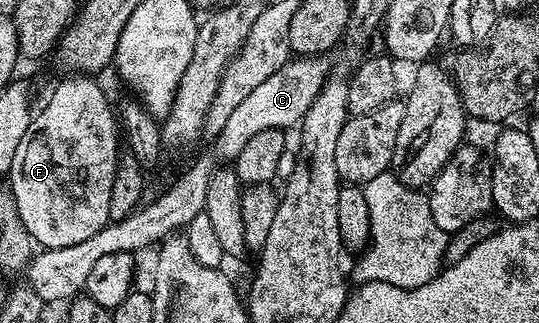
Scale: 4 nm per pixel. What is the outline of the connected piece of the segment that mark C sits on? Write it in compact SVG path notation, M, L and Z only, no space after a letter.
M327 56L296 57L265 79L261 85L233 110L221 133L213 138L212 153L202 154L160 197L134 210L122 220L106 225L89 239L68 247L41 250L31 258L26 268L27 284L36 291L45 304L67 302L85 290L87 277L94 264L103 255L138 253L148 245L155 245L205 212L209 180L218 168L218 159L233 161L244 146L260 131L299 126L304 115L316 99L316 95L329 80L331 71Z

